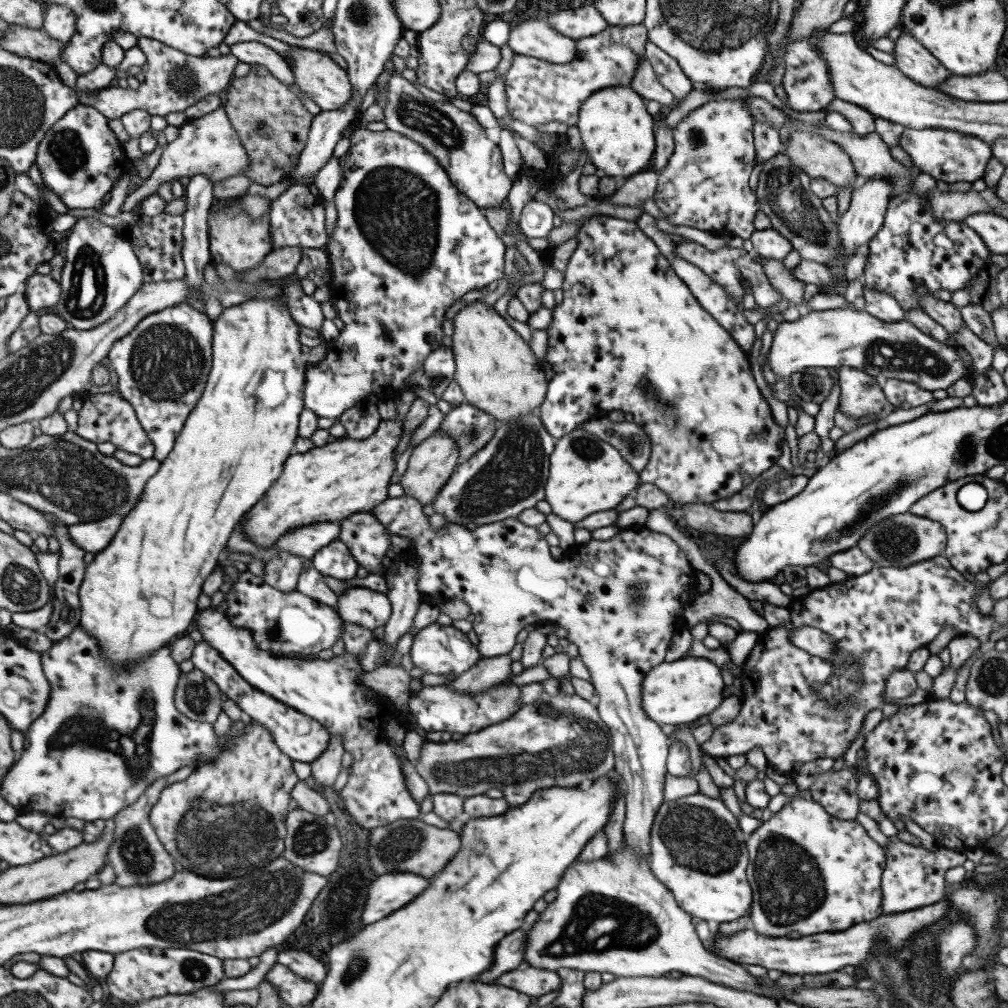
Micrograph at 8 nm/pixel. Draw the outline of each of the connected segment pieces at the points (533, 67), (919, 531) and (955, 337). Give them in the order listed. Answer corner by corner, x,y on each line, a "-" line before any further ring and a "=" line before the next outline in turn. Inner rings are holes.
642,23
634,26
614,25
606,27
602,32
577,40
576,56
572,61
564,64
554,64
531,56
514,55
512,65
505,74
505,92
509,113
516,120
533,127
538,124
548,124
548,122
560,122
569,127
576,125
580,106
593,92
603,88
630,86
636,75
638,59
646,57
644,49
647,42
647,28
=
908,511
880,520
859,539
857,547
878,567
902,568
942,555
947,547
947,534
942,524
=
962,326
960,332
952,332
951,343
956,346
962,346
972,357
972,366
976,374
988,372
992,367
992,356
994,347
984,342
979,336
976,336
968,327

